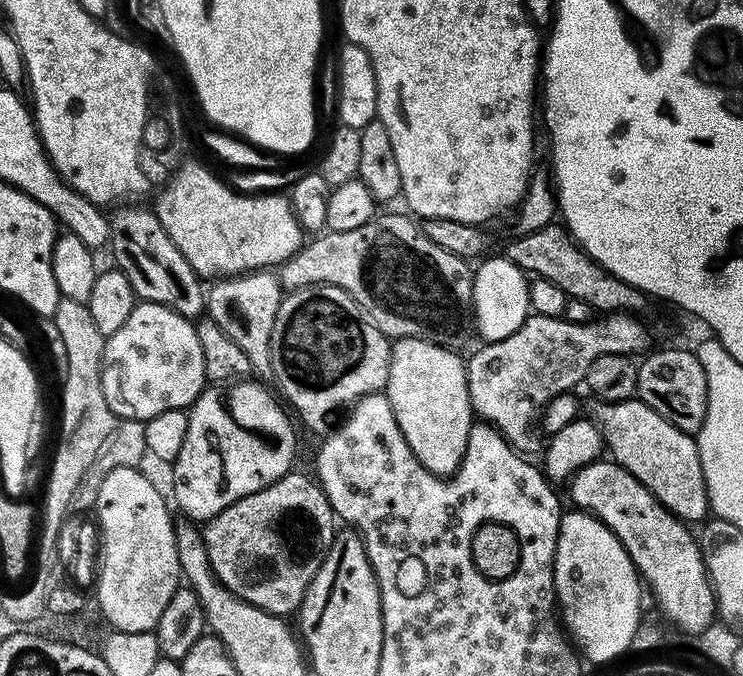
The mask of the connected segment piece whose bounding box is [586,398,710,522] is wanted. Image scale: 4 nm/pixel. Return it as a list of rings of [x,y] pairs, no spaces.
[[[592,398],[588,404],[587,419],[591,420],[604,438],[606,452],[615,463],[622,465],[662,506],[685,522],[703,521],[709,515],[708,491],[702,474],[702,464],[695,439],[678,430],[658,410],[650,410],[639,398],[609,402]]]

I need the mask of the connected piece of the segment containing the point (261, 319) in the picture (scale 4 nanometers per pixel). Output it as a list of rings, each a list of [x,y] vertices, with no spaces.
[[[272,270],[246,272],[217,279],[213,284],[216,285],[206,292],[207,315],[222,326],[222,330],[226,330],[230,339],[245,352],[246,358],[250,358],[250,366],[257,377],[271,377],[270,334],[274,334],[274,318],[282,299],[279,275]]]

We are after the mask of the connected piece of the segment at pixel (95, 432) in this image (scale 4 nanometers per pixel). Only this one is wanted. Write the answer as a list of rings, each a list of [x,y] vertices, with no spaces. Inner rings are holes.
[[[61,298],[56,307],[56,313],[50,317],[54,326],[58,326],[58,334],[62,337],[62,346],[66,346],[66,366],[64,367],[64,421],[60,424],[60,445],[56,448],[56,457],[52,460],[52,473],[48,476],[48,501],[44,504],[44,516],[48,521],[44,524],[44,534],[40,542],[44,555],[48,556],[56,548],[56,539],[60,536],[60,523],[84,480],[84,475],[92,468],[92,463],[101,458],[102,454],[108,456],[109,467],[135,468],[141,465],[140,459],[147,455],[145,446],[144,424],[138,420],[123,420],[116,416],[102,394],[100,381],[100,367],[104,361],[105,336],[98,330],[90,314],[87,303],[74,298]]]

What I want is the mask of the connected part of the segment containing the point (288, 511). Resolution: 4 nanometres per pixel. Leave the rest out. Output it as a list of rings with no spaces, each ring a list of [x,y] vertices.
[[[299,470],[290,471],[270,486],[254,494],[246,494],[246,498],[238,498],[238,502],[226,506],[226,510],[212,517],[202,528],[208,562],[216,581],[239,600],[258,606],[272,616],[288,618],[297,611],[338,531],[338,517],[326,494],[319,483],[311,475],[308,476],[303,476]]]

